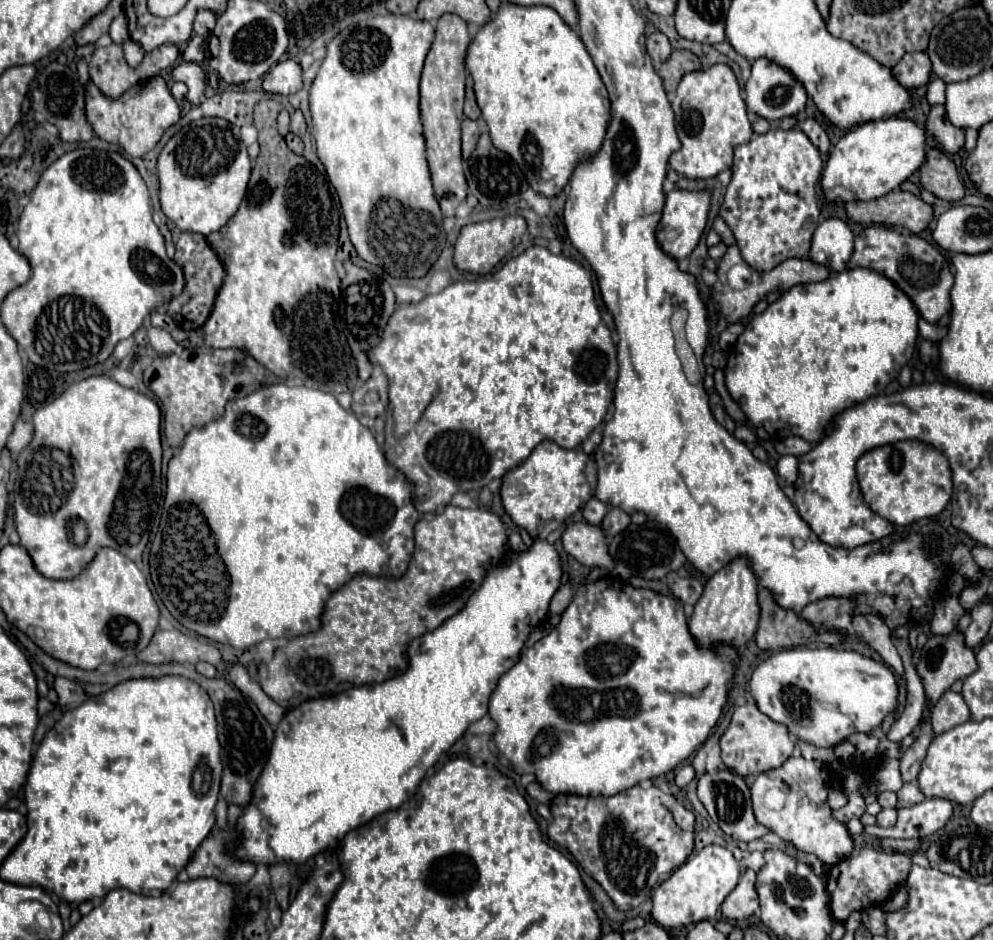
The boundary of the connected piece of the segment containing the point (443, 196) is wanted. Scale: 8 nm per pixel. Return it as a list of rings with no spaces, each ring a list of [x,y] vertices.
[[[444,14],[436,26],[436,38],[428,52],[422,82],[420,82],[420,114],[424,124],[426,154],[430,164],[430,174],[436,190],[436,198],[444,216],[454,216],[460,202],[466,200],[468,184],[462,168],[460,152],[460,124],[464,118],[464,84],[466,84],[466,52],[470,46],[470,34],[466,22],[456,14]]]

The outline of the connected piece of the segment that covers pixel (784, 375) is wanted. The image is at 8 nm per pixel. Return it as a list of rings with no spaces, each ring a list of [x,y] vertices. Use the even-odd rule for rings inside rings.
[[[852,268],[822,282],[798,284],[748,322],[728,358],[726,388],[754,426],[762,426],[778,438],[800,436],[808,442],[820,442],[838,414],[878,396],[898,378],[914,354],[918,318],[912,300],[890,278],[870,268]]]

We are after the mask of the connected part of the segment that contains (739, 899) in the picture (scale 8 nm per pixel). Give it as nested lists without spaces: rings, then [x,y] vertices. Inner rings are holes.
[[[746,870],[738,886],[728,894],[722,904],[722,916],[726,920],[746,920],[758,910],[756,894],[756,870]]]

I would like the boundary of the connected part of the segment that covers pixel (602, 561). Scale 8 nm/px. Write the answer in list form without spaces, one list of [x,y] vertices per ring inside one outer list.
[[[588,522],[570,524],[562,534],[562,544],[564,550],[586,568],[602,568],[606,572],[614,570],[614,562],[608,554],[606,536],[600,526],[592,526]]]

